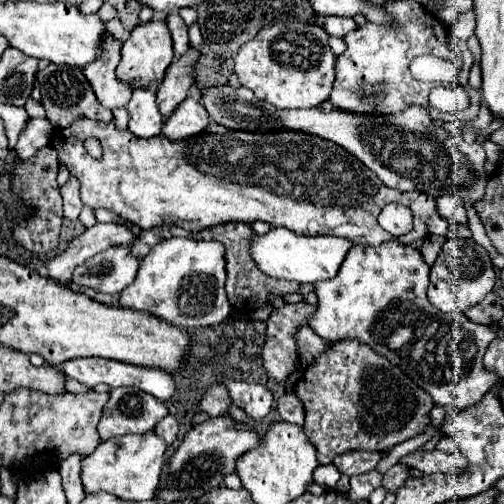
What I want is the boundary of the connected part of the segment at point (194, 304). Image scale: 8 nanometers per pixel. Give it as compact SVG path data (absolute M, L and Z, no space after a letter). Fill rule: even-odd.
M170 238L156 244L154 250L140 262L134 284L120 292L118 302L126 308L150 312L178 328L214 326L230 318L232 308L226 298L226 258L218 242L192 238Z

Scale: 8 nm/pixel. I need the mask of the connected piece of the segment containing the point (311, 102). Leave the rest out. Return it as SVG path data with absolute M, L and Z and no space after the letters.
M270 24L250 42L242 44L234 58L240 84L250 88L260 100L276 108L314 108L328 100L334 82L334 52L328 46L330 34L318 24Z

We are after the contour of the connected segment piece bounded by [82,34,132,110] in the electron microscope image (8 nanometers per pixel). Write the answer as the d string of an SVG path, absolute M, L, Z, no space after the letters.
M108 34L100 46L98 58L88 64L82 72L94 88L98 102L110 110L124 108L130 102L132 88L128 82L118 80L116 66L120 62L120 44Z

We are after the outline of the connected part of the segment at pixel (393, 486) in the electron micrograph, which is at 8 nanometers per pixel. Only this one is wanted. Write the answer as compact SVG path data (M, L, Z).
M396 464L392 466L386 474L384 474L384 480L382 480L382 486L390 492L396 492L408 478L410 478L410 466L406 464Z

